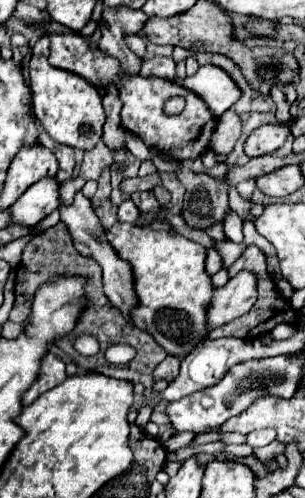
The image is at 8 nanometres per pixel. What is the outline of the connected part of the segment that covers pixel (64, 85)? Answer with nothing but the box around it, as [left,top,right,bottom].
[30,36,106,150]

